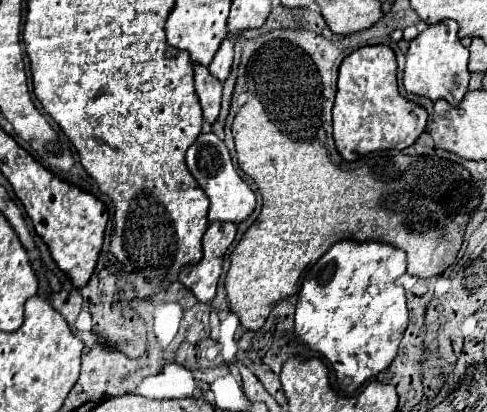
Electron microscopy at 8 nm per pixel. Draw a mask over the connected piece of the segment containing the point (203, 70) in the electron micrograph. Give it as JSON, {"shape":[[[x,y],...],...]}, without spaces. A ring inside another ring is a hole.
{"shape":[[[193,64],[193,68],[195,68],[195,92],[201,100],[203,118],[211,124],[219,116],[221,108],[221,82],[217,78],[211,78],[207,66]]]}

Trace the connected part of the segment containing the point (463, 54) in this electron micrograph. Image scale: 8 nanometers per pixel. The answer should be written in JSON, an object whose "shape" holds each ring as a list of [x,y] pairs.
{"shape":[[[437,22],[409,42],[409,50],[405,54],[403,86],[407,92],[427,96],[431,100],[445,98],[449,104],[457,106],[465,96],[469,84],[467,62],[469,50],[461,44],[457,36],[457,22]]]}

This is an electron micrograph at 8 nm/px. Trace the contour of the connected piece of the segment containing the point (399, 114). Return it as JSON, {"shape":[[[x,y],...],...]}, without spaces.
{"shape":[[[365,46],[349,54],[339,66],[339,82],[337,82],[337,96],[333,104],[333,138],[337,152],[345,160],[357,160],[369,152],[395,148],[403,150],[419,140],[427,126],[427,110],[419,104],[405,100],[397,88],[397,64],[395,54],[389,46]]]}

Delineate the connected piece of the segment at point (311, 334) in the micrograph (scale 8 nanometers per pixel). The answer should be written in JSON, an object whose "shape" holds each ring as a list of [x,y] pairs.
{"shape":[[[341,240],[303,278],[297,294],[295,336],[329,360],[339,384],[351,378],[351,384],[343,386],[347,392],[357,390],[369,376],[385,370],[397,354],[407,328],[407,298],[399,280],[403,274],[403,250],[381,242]]]}

